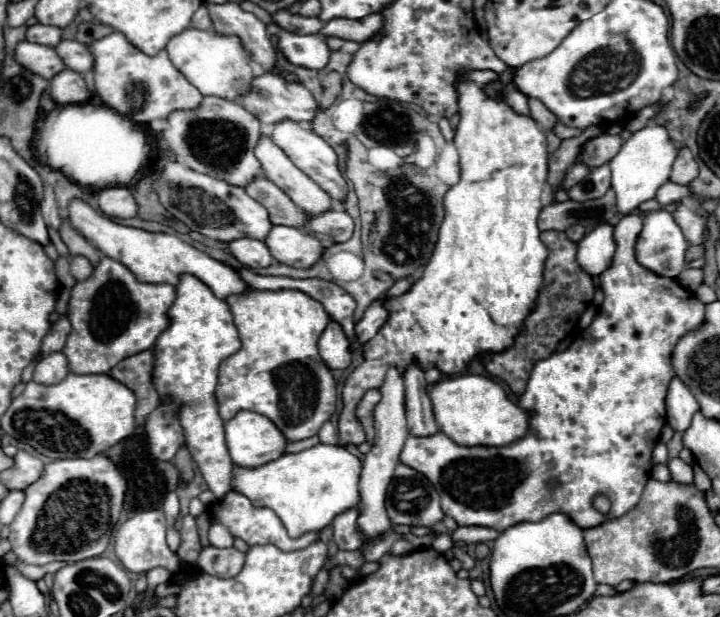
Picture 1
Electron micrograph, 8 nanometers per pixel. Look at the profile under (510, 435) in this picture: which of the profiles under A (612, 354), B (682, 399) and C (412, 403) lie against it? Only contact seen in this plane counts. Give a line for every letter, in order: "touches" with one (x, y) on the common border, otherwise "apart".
A: touches (492, 446)
B: apart
C: touches (432, 408)

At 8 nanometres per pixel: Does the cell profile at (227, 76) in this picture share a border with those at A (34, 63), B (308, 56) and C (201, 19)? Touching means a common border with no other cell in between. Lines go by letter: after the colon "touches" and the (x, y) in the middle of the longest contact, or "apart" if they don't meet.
A: apart
B: apart
C: touches (201, 28)

